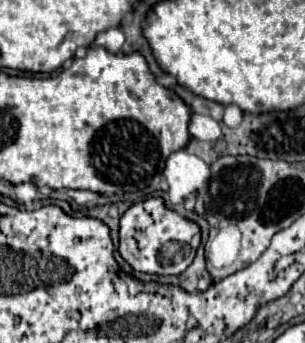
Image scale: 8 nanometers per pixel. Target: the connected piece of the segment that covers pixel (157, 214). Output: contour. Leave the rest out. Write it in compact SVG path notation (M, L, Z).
M162 197L132 205L120 219L120 255L136 269L156 275L180 275L194 261L202 241L200 227L168 209Z

